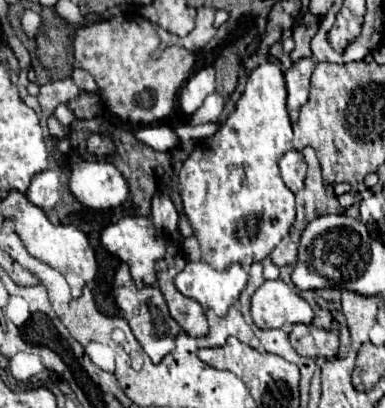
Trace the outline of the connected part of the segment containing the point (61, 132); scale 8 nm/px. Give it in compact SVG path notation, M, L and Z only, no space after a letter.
M51 114L49 116L49 120L47 120L47 126L49 126L49 134L53 136L53 138L57 138L57 140L61 140L61 138L65 138L67 136L67 130L65 130L65 126L61 126L61 122Z

